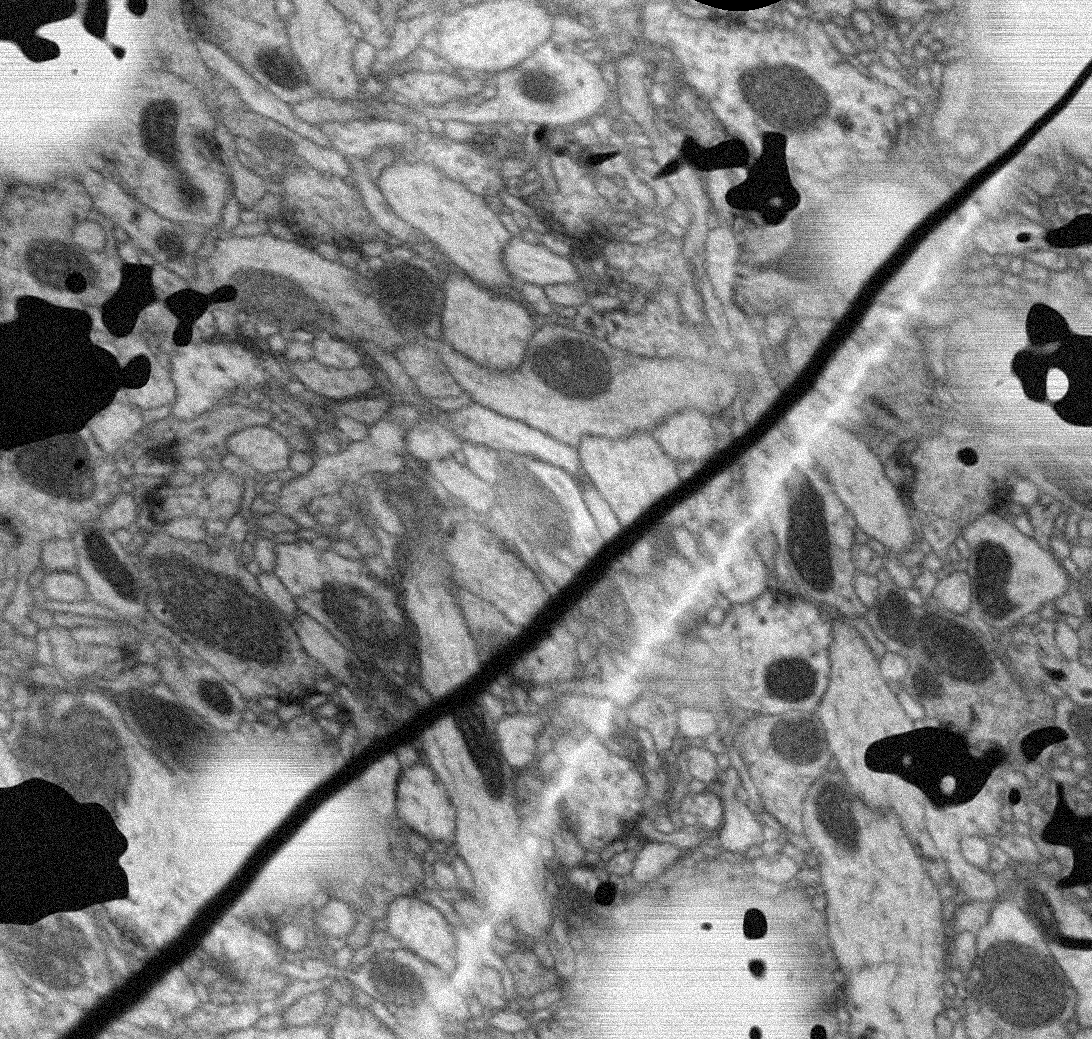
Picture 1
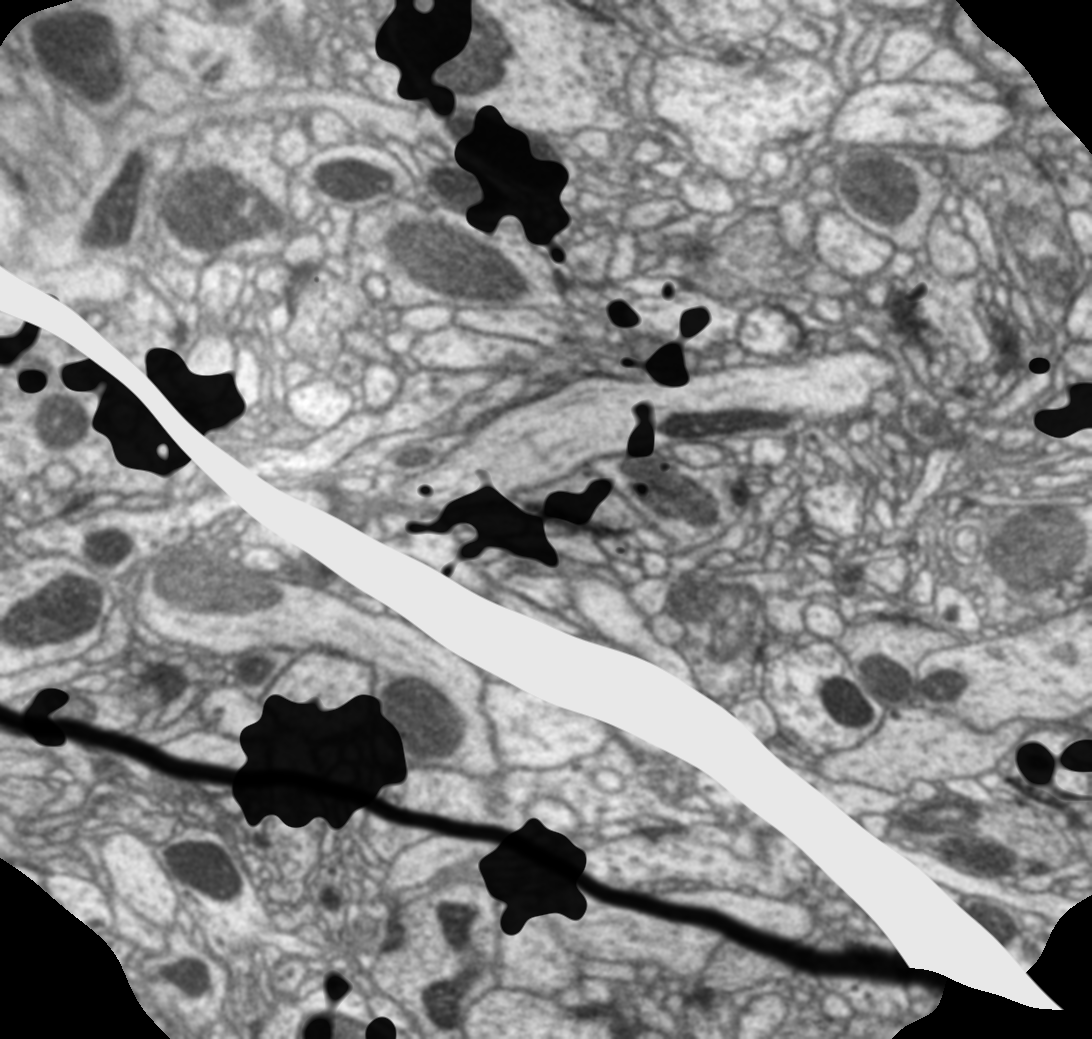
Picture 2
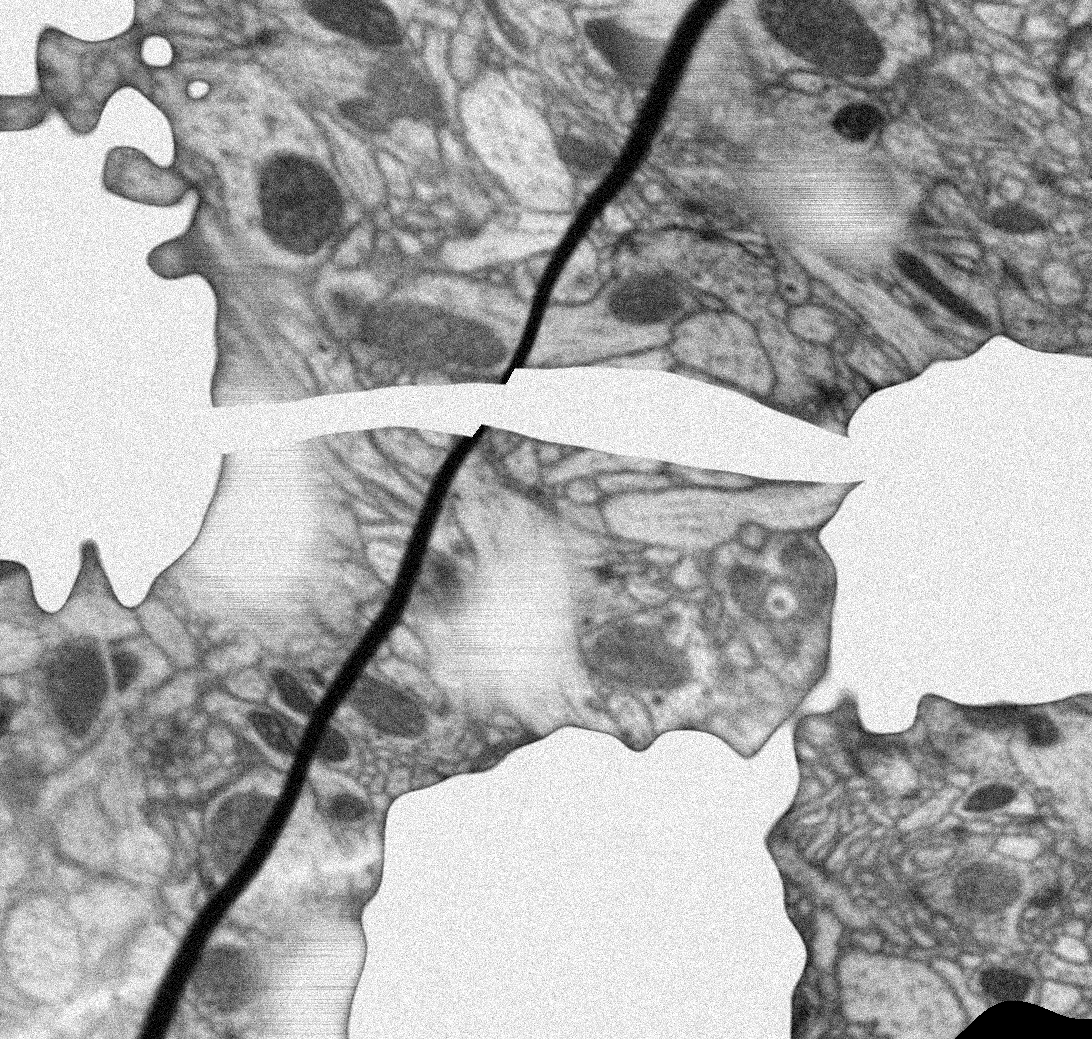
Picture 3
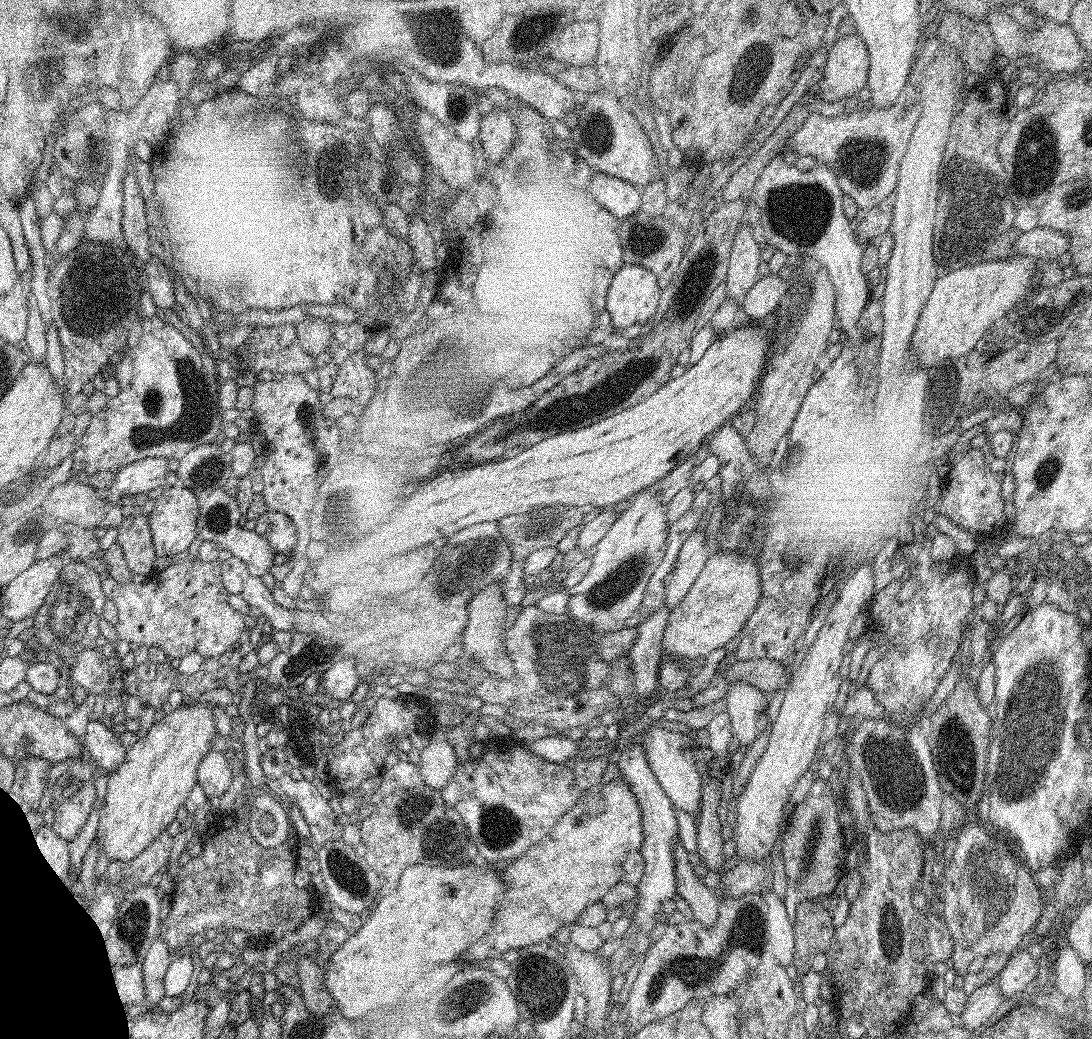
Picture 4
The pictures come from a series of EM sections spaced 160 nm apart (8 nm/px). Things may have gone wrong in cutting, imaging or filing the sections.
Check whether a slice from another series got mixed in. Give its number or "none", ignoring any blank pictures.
none

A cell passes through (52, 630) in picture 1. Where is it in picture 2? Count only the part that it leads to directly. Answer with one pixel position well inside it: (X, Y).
(387, 80)

